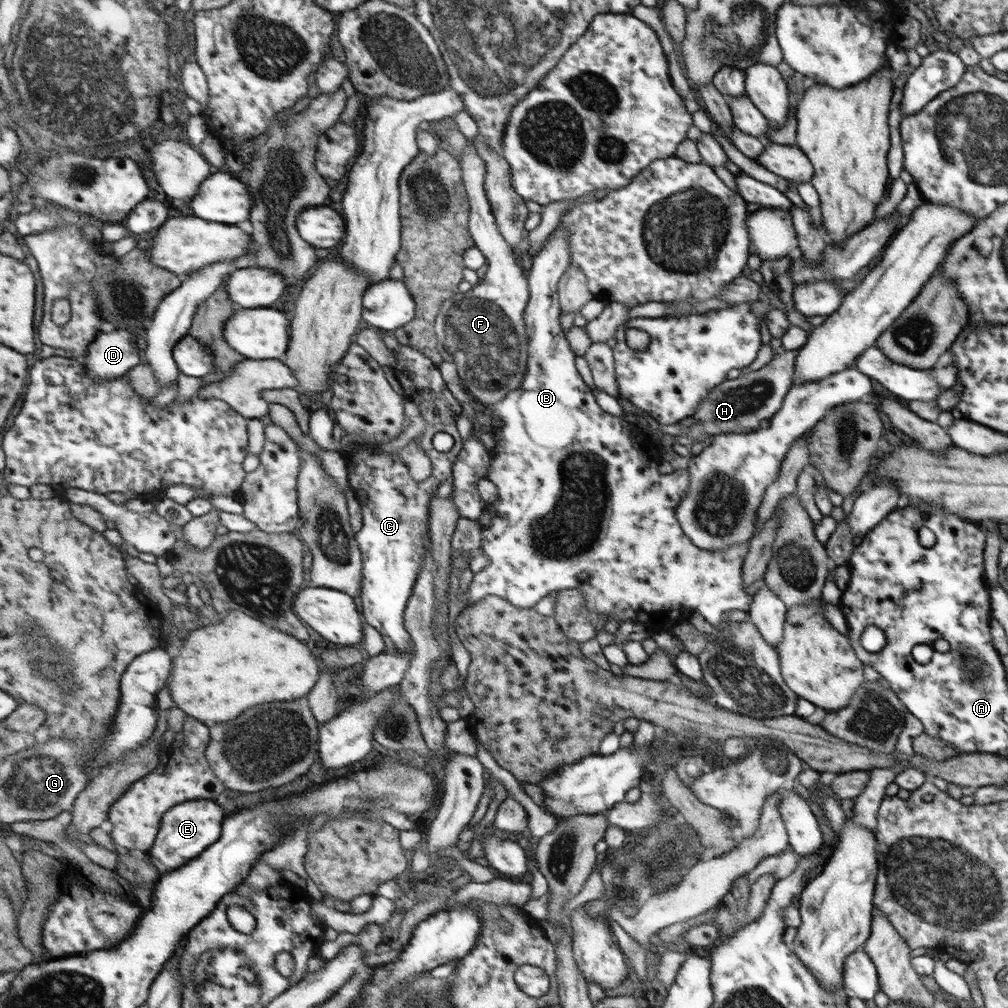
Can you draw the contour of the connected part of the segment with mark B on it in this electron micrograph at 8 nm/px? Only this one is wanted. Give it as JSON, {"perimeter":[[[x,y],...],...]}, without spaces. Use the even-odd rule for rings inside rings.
{"perimeter":[[[556,228],[552,235],[544,243],[542,250],[532,258],[526,275],[529,279],[529,302],[530,316],[526,316],[526,320],[530,320],[530,340],[534,340],[534,360],[530,360],[530,376],[525,376],[523,383],[516,391],[510,392],[498,403],[489,406],[489,409],[498,415],[503,424],[500,424],[492,434],[495,440],[495,446],[490,452],[491,459],[488,465],[489,471],[485,474],[485,478],[491,480],[497,488],[498,496],[494,502],[488,503],[486,506],[486,514],[490,516],[490,524],[481,527],[482,541],[481,548],[478,549],[481,554],[486,554],[490,563],[480,570],[477,574],[471,574],[467,578],[462,593],[462,602],[467,607],[473,604],[484,602],[489,596],[501,596],[504,600],[509,600],[510,604],[518,605],[518,608],[532,608],[541,598],[548,596],[551,592],[563,591],[564,589],[577,588],[584,597],[585,608],[589,612],[589,620],[596,623],[599,614],[606,614],[607,620],[623,623],[626,620],[634,622],[645,622],[654,626],[656,632],[670,631],[675,624],[680,621],[678,618],[682,616],[682,610],[696,610],[700,612],[704,618],[719,629],[722,622],[722,614],[731,610],[744,610],[748,612],[750,603],[753,602],[753,596],[746,593],[742,580],[742,572],[744,571],[744,562],[746,555],[749,554],[749,542],[738,543],[732,547],[726,547],[724,551],[704,550],[698,548],[685,535],[685,531],[681,528],[681,523],[677,519],[676,508],[680,501],[689,491],[689,470],[677,469],[670,474],[661,474],[658,471],[658,465],[661,461],[658,445],[654,443],[646,431],[632,420],[622,420],[619,416],[614,416],[605,412],[594,399],[593,390],[584,383],[582,377],[576,369],[576,354],[570,350],[568,339],[565,332],[562,331],[559,318],[562,314],[560,309],[559,295],[557,285],[561,276],[566,272],[571,262],[569,253],[569,240],[563,228]],[[586,573],[589,577],[586,581],[580,581],[579,575]]]}

